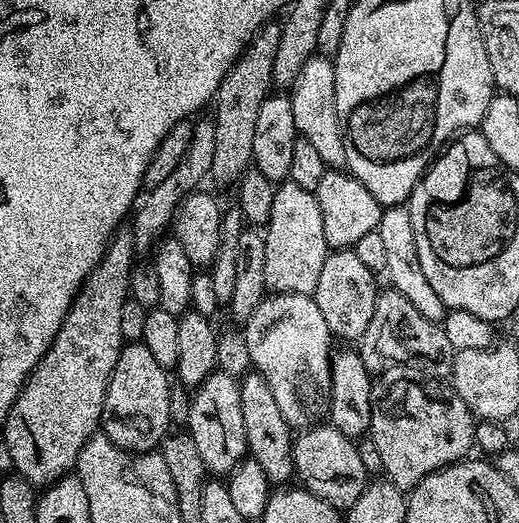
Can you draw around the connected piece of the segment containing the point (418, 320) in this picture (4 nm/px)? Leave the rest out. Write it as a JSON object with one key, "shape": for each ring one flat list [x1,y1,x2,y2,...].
{"shape":[[386,290,379,295,372,322,368,326,364,339,361,341,363,353,371,352,374,356,383,356,390,362,402,362,405,356,423,356,430,360,434,368,438,368,437,375,442,378,451,375,454,366,455,349,448,338,445,327,437,320,424,318,404,294,393,290]]}

